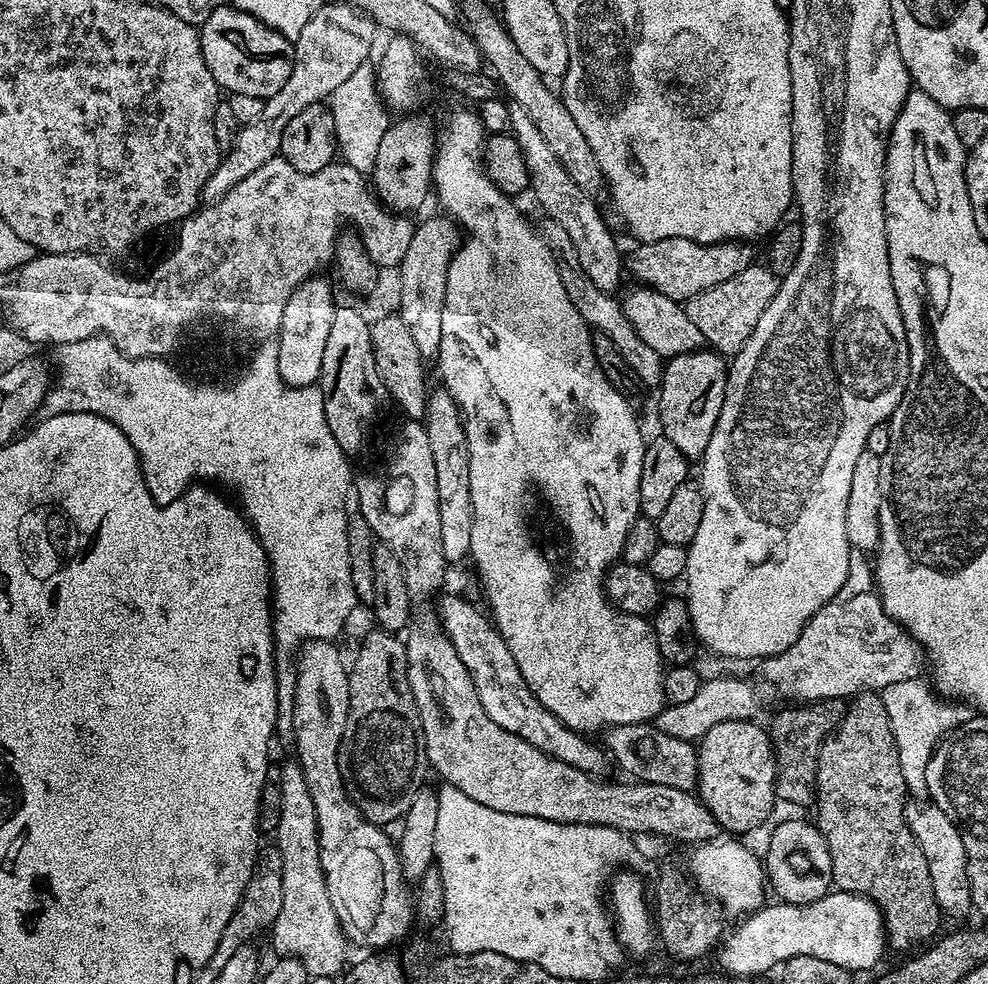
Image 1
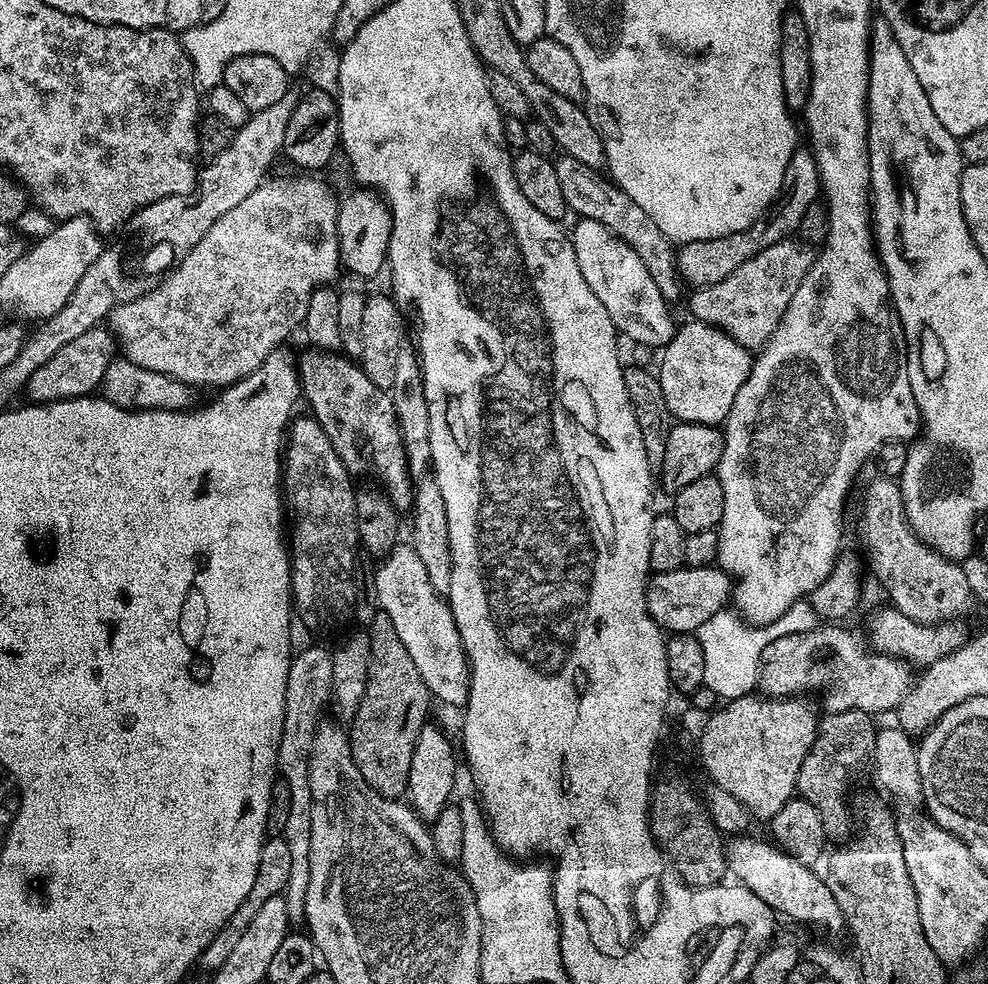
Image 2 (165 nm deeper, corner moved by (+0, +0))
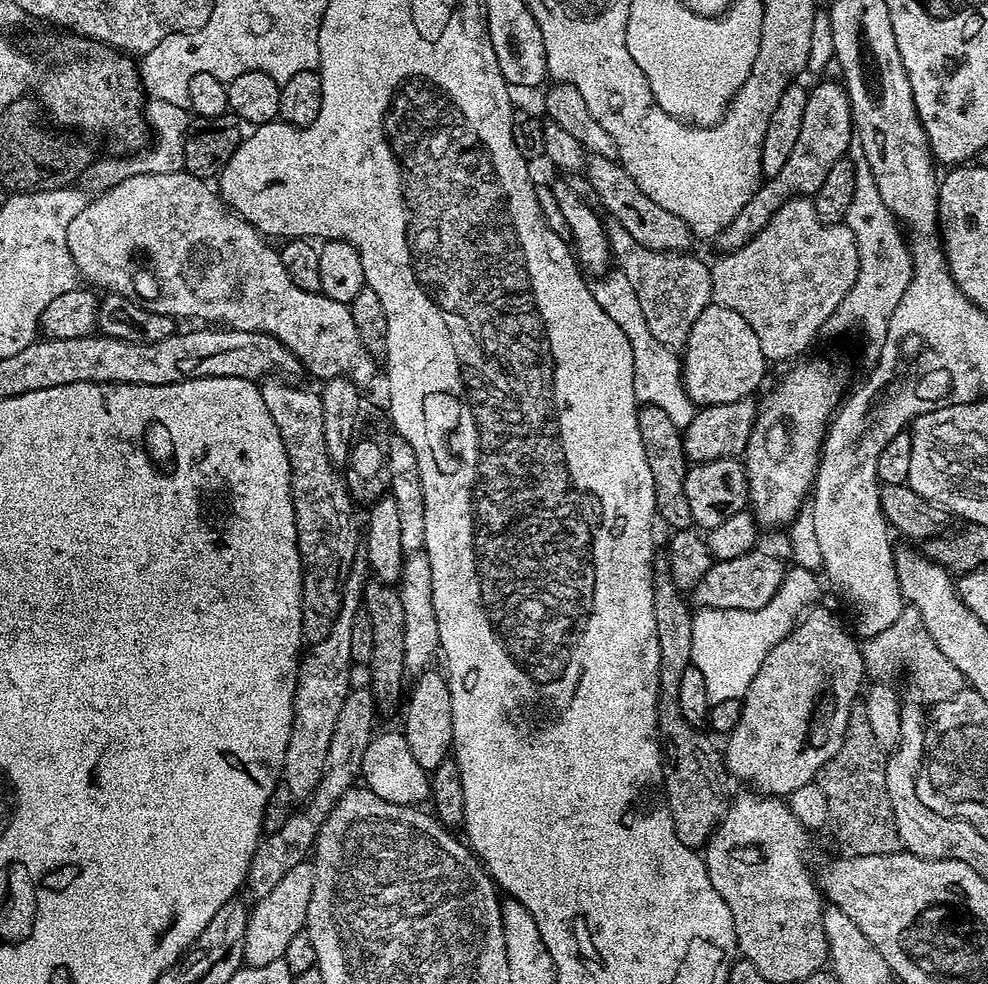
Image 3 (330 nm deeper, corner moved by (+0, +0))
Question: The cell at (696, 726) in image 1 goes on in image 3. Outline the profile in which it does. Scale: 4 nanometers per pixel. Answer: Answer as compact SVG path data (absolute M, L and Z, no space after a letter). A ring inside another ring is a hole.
M905 606L898 615L898 620L876 637L865 639L862 644L864 654L864 671L873 681L884 682L895 672L905 668L908 680L917 692L919 703L924 706L941 704L946 698L954 698L954 694L965 691L966 681L962 670L938 650L938 642L930 638L930 630L922 622L922 614L911 606Z

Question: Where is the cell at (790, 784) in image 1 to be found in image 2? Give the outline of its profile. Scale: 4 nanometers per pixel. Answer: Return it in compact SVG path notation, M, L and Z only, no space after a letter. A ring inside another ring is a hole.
M862 710L827 713L821 719L816 740L802 762L802 770L798 770L796 792L799 799L810 802L810 806L818 810L818 818L822 818L824 834L829 841L844 842L853 835L854 812L853 809L852 812L848 809L848 783L851 782L852 775L872 759L878 731L878 724L872 720L875 719Z

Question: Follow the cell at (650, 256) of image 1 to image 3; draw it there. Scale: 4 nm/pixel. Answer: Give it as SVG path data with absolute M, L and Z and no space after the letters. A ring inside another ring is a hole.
M824 78L821 84L811 85L806 98L806 115L802 117L802 131L798 133L794 150L790 153L786 166L782 166L777 176L767 177L757 187L750 202L746 202L746 206L738 210L738 218L734 218L734 222L730 222L728 228L724 228L715 236L714 244L720 247L719 251L733 252L746 246L746 242L754 239L766 226L766 222L774 218L774 214L783 206L785 200L814 194L818 186L822 186L822 181L826 179L826 174L834 166L834 162L845 159L852 135L852 107L843 83L832 78Z

